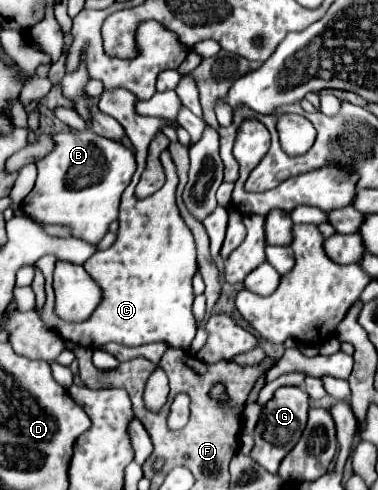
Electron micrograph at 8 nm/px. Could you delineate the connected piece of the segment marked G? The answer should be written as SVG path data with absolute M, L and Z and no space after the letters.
M280 387L274 397L264 405L262 417L254 429L254 449L250 457L258 461L262 467L266 467L270 473L276 473L280 467L280 459L292 451L292 447L298 443L308 419L308 393L304 393L300 387Z

